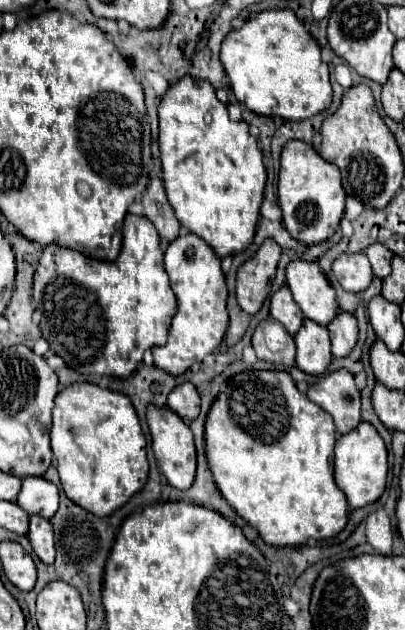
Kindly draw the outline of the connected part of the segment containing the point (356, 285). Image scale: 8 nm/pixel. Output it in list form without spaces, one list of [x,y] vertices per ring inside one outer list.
[[[343,253],[333,263],[333,275],[349,293],[365,291],[373,281],[373,271],[365,253]]]

